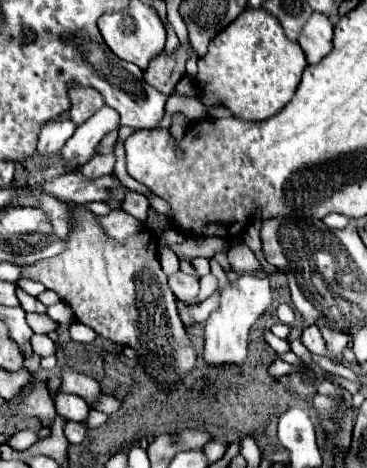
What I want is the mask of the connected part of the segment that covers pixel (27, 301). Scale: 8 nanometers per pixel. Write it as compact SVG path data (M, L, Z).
M20 287L16 289L16 295L20 299L20 305L24 311L32 311L32 313L44 314L46 312L46 306L43 305L38 299L24 293Z

